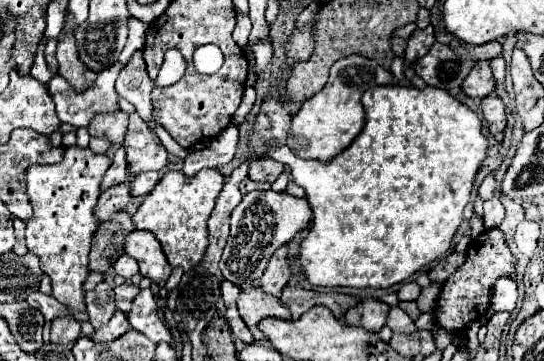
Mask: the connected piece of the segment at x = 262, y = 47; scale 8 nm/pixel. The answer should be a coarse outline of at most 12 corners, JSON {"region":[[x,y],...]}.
{"region":[[257,41],[253,57],[257,61],[251,67],[257,75],[271,61],[271,41]]}

